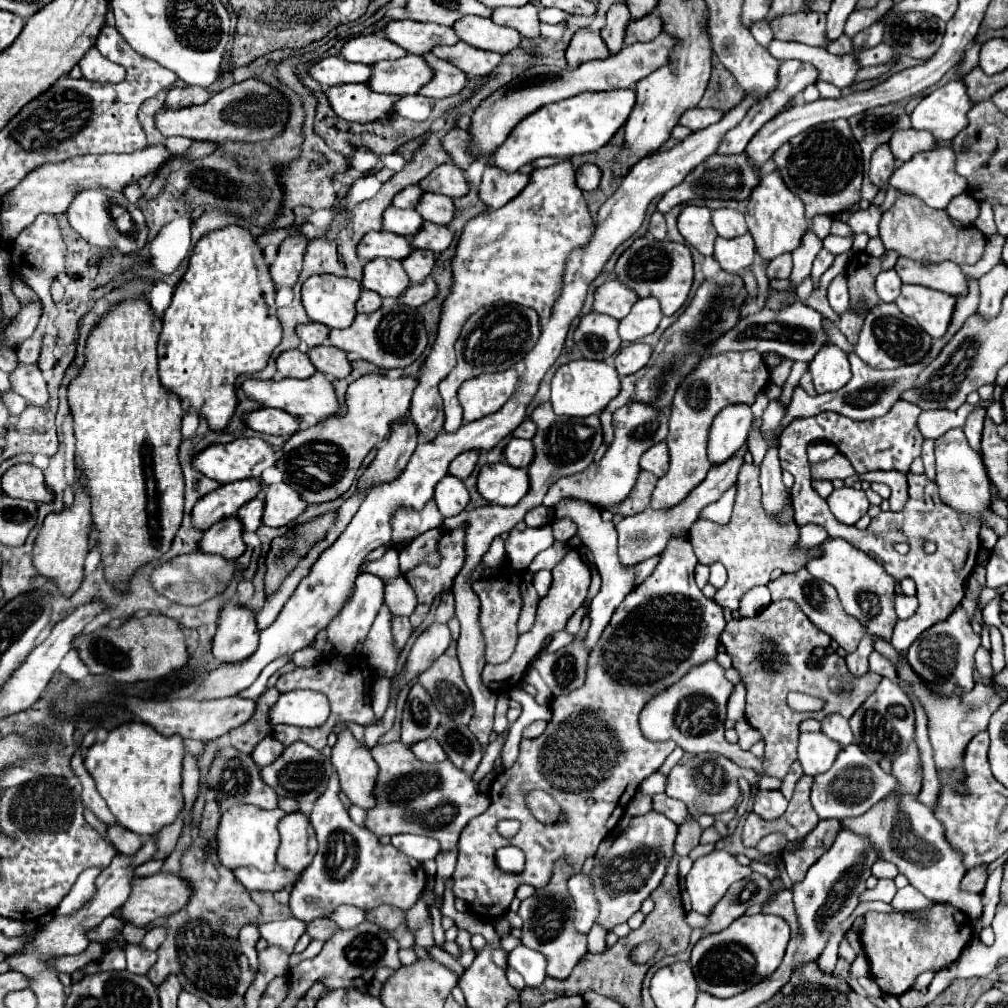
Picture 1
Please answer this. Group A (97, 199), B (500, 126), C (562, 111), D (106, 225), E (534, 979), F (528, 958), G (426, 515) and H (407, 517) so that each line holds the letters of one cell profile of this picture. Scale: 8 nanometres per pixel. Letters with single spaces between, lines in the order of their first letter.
A D
B
C
E F
G H

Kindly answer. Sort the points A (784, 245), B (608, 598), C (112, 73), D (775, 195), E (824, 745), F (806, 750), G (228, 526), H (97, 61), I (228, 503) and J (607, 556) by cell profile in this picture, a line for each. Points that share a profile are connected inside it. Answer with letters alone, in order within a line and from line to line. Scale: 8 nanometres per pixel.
A D
B J
C H
E F
G
I

